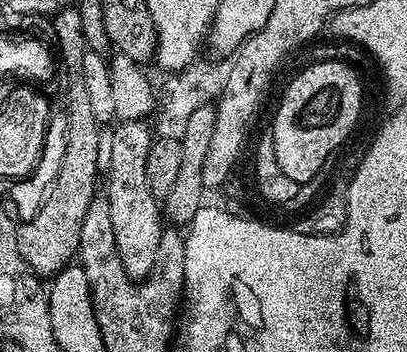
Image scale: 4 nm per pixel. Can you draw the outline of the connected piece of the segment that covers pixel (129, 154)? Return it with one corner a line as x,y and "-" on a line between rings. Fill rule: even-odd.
124,120
114,125
113,162
105,170
105,195
109,202
115,245
124,262
135,260
133,276
139,282
146,280
159,263
165,231
160,201
149,190
149,178
145,178
145,162
153,143
153,135
147,126
142,120

